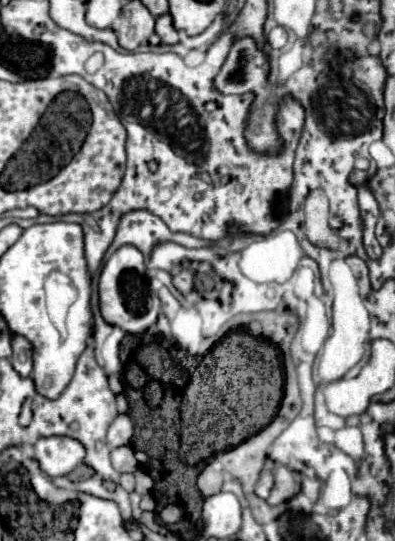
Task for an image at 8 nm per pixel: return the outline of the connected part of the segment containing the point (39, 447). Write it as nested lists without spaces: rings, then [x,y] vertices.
[[[40,438],[34,444],[34,460],[50,478],[70,474],[82,464],[84,454],[84,446],[72,438]]]

